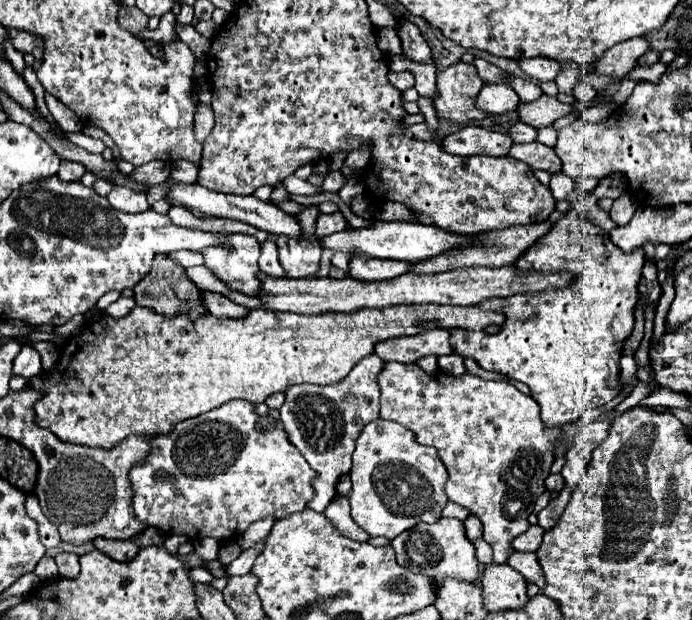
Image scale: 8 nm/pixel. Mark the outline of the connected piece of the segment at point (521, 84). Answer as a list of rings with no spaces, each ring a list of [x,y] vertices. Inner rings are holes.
[[[512,77],[509,85],[518,94],[520,103],[533,102],[543,94],[538,85],[527,79]]]

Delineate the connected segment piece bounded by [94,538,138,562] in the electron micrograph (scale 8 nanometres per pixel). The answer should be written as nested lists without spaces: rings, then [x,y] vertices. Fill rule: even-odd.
[[[98,538],[98,540],[94,540],[94,546],[116,562],[130,562],[134,558],[134,554],[130,556],[128,542],[138,542],[138,540],[124,540],[122,542],[122,540],[102,540],[102,538]]]

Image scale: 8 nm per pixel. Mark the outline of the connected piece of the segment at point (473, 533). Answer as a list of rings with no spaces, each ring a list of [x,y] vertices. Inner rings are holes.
[[[468,516],[464,520],[464,528],[466,528],[466,538],[472,542],[482,536],[482,522],[476,516]]]

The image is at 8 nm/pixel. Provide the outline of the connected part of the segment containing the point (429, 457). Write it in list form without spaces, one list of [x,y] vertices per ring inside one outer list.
[[[374,420],[356,438],[354,464],[350,470],[352,492],[348,496],[354,522],[370,536],[384,536],[394,540],[404,530],[418,522],[436,522],[448,498],[444,484],[448,472],[438,460],[438,452],[414,440],[410,430],[402,424]]]

